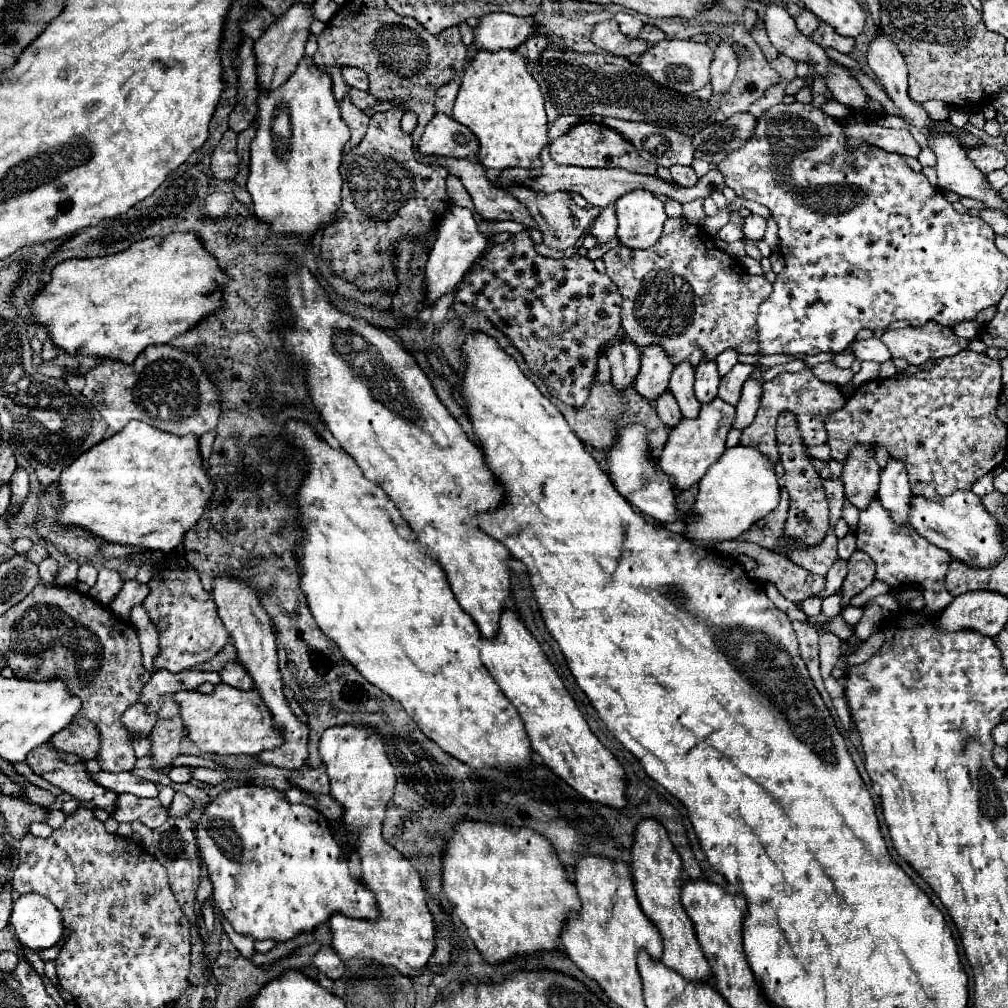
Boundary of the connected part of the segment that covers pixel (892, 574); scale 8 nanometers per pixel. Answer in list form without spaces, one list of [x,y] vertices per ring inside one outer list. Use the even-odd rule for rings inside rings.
[[[874,499],[868,505],[868,509],[860,513],[860,523],[858,523],[858,531],[856,531],[856,549],[864,551],[872,557],[872,561],[876,563],[876,579],[890,585],[890,589],[896,589],[902,583],[922,585],[923,612],[936,615],[936,613],[944,611],[946,605],[954,599],[944,589],[944,577],[946,577],[948,563],[952,561],[952,557],[946,551],[932,547],[932,543],[928,543],[924,537],[920,537],[910,525],[896,525],[890,519],[890,513],[880,505],[878,499]]]

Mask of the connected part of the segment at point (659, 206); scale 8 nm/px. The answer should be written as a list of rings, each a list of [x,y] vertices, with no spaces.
[[[630,191],[616,201],[618,239],[630,249],[648,249],[660,239],[664,221],[664,203],[650,191]]]

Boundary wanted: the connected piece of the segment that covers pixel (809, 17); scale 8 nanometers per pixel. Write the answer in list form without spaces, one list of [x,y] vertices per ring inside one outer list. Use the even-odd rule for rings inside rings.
[[[806,9],[800,17],[796,17],[796,27],[798,27],[806,37],[810,37],[810,35],[816,31],[818,25],[820,25],[820,21],[818,21],[816,15],[812,15],[808,9]]]

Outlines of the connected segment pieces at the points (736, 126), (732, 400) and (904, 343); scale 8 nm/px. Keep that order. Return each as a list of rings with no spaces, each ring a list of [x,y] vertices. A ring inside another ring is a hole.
[[[736,113],[730,119],[716,121],[692,137],[694,159],[720,163],[728,153],[740,149],[752,135],[756,117],[750,113]]]
[[[734,365],[734,369],[722,377],[720,381],[720,389],[718,389],[718,397],[730,405],[736,405],[740,399],[740,391],[744,381],[748,379],[748,375],[754,371],[756,365]]]
[[[926,323],[922,327],[888,329],[880,341],[890,349],[892,357],[902,357],[910,365],[922,365],[928,359],[956,355],[968,347],[968,339],[960,339],[950,327]]]

